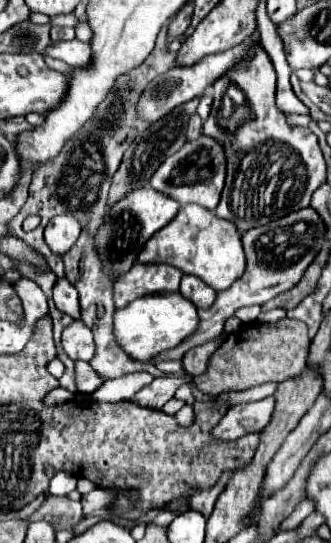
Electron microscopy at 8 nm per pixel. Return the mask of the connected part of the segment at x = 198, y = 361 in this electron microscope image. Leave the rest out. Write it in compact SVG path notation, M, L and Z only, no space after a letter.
M222 332L218 338L212 338L210 342L204 342L202 346L194 346L194 348L190 348L190 350L184 354L184 358L182 358L182 362L184 362L184 370L186 370L188 374L192 374L192 376L204 374L206 368L208 368L208 360L210 360L210 356L212 356L214 350L222 344L222 340L224 340L224 332Z

